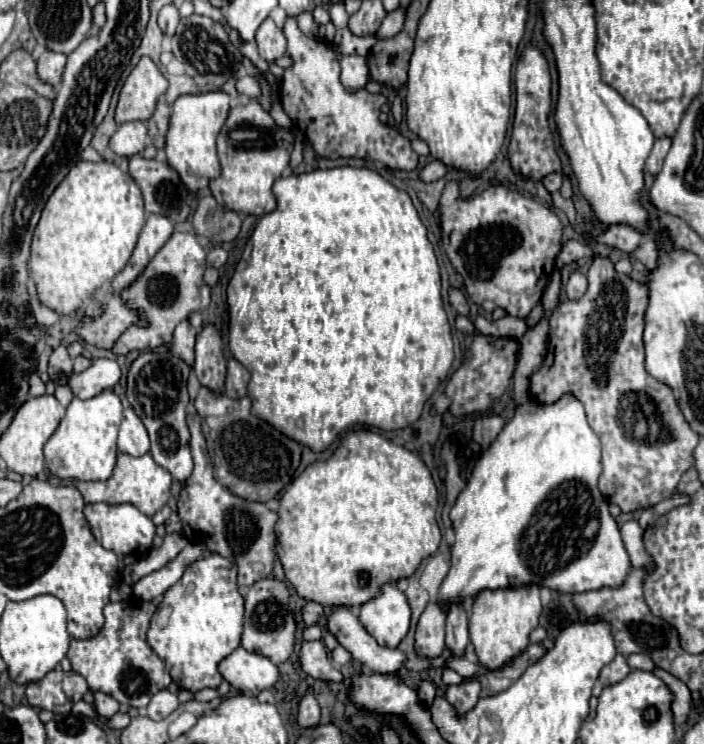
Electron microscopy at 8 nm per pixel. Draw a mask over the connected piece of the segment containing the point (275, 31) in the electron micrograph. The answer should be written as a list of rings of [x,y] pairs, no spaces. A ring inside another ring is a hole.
[[[266,18],[258,32],[256,32],[256,44],[258,44],[258,54],[260,58],[264,58],[266,62],[274,62],[276,58],[284,56],[286,52],[286,38],[282,28],[278,28],[274,24],[272,18]]]

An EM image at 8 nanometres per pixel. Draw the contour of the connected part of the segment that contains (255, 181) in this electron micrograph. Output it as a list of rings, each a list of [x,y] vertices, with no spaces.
[[[256,98],[246,104],[232,106],[228,118],[216,140],[218,158],[222,160],[222,174],[210,182],[210,190],[218,204],[240,214],[264,216],[276,208],[272,184],[288,168],[294,138],[286,128],[276,126],[270,112],[258,104]]]

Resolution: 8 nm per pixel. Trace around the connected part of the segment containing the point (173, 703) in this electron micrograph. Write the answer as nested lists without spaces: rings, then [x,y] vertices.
[[[160,690],[158,694],[152,696],[152,700],[150,700],[148,708],[146,708],[146,714],[148,714],[148,718],[152,718],[152,720],[164,720],[164,718],[170,716],[178,706],[180,706],[180,702],[178,702],[176,694],[172,694],[172,692],[168,692],[168,690]]]

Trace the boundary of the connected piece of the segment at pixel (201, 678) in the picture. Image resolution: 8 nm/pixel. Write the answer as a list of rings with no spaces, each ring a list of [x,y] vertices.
[[[206,554],[206,556],[198,558],[194,564],[190,564],[190,568],[186,568],[186,572],[178,580],[178,584],[174,584],[166,590],[164,600],[160,602],[160,606],[156,608],[156,612],[150,620],[148,644],[158,654],[158,658],[164,662],[172,680],[184,690],[198,692],[202,688],[218,688],[218,684],[222,682],[222,676],[218,672],[218,664],[232,650],[236,650],[240,646],[244,598],[238,592],[236,574],[238,574],[238,568],[234,568],[234,562],[226,560],[224,556]]]

